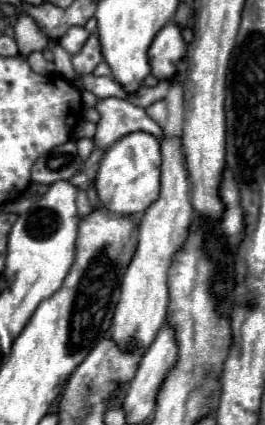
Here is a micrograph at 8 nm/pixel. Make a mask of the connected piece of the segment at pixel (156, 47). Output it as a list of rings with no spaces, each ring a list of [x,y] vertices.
[[[175,23],[165,25],[153,39],[147,57],[151,65],[151,75],[157,79],[171,79],[177,73],[177,63],[185,55],[185,43],[181,29]]]

